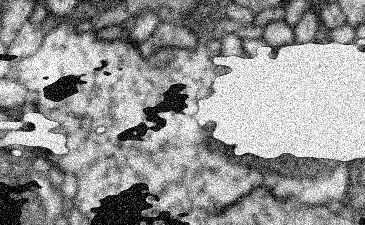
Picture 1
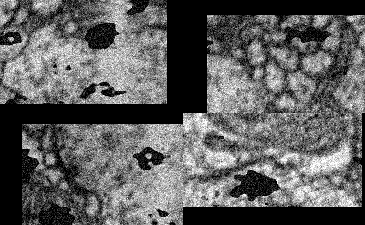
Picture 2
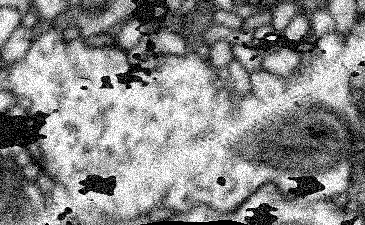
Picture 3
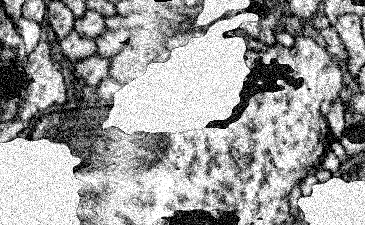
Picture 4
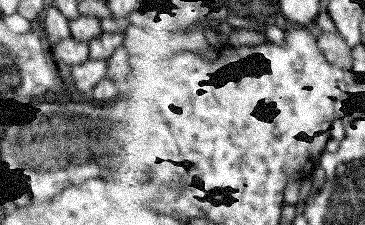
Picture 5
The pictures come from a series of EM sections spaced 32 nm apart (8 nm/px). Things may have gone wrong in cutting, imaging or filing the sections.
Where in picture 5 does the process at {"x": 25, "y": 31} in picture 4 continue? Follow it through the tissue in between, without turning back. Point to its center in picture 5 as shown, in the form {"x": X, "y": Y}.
{"x": 18, "y": 25}

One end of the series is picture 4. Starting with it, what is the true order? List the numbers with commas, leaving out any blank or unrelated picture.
4, 3, 1, 2, 5

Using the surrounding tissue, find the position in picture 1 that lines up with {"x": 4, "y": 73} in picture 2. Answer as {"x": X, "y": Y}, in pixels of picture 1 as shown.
{"x": 21, "y": 72}

